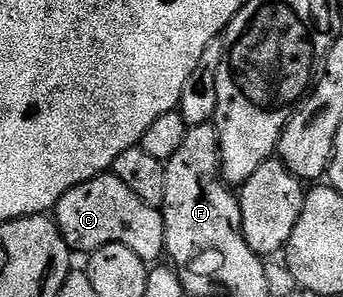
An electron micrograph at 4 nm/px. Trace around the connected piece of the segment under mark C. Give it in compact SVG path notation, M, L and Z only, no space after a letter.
M112 172L97 174L92 180L64 192L52 217L71 251L78 253L79 250L83 256L108 244L124 244L124 248L132 248L132 252L148 264L157 263L166 253L161 209L144 204L144 200L140 200L140 196Z

